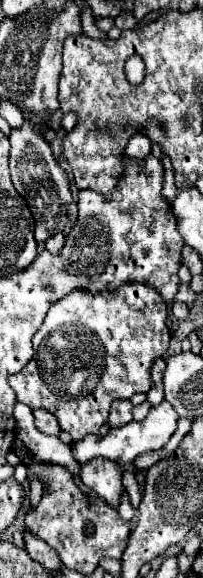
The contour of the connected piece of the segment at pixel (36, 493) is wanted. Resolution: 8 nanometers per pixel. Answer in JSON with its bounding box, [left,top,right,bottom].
[28,474,43,507]

